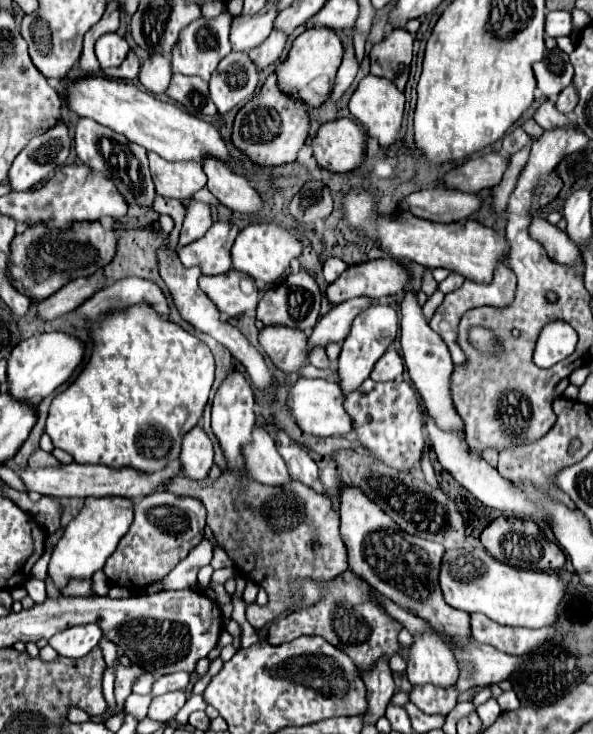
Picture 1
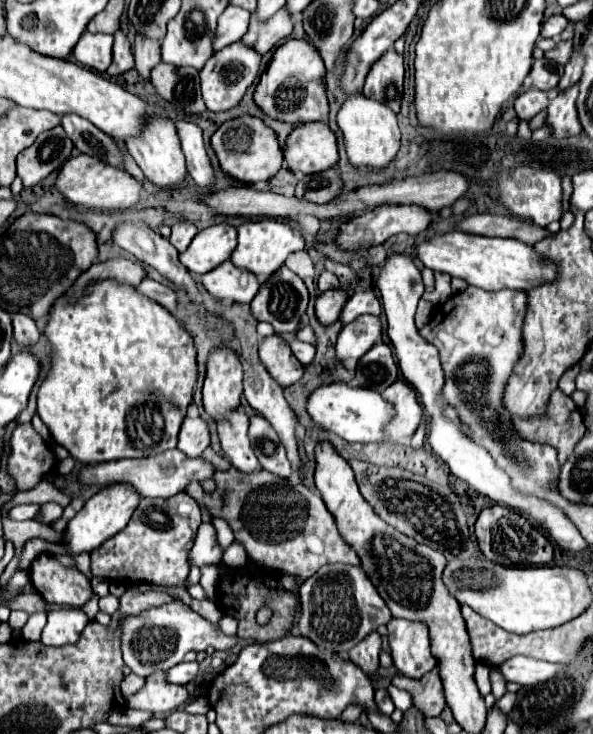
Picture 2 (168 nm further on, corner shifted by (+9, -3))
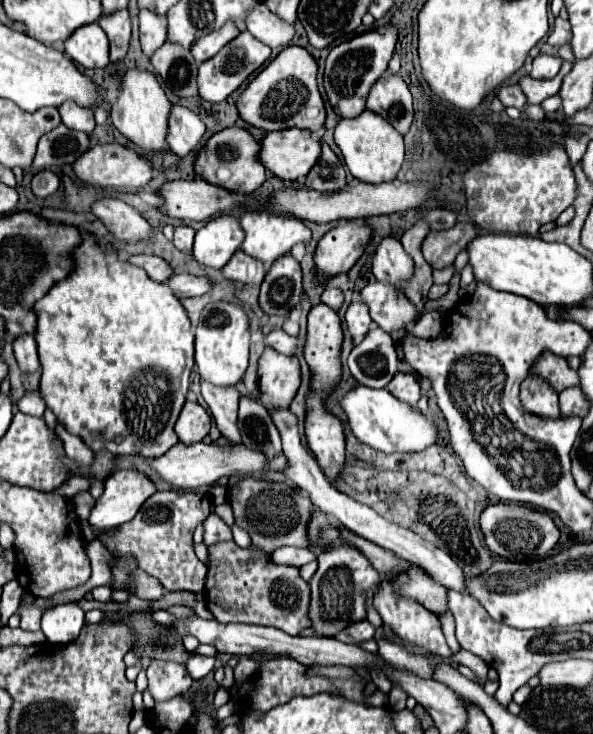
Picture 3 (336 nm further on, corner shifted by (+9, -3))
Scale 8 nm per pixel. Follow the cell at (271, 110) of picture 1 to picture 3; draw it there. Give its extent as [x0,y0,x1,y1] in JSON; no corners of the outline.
[194,127,266,195]

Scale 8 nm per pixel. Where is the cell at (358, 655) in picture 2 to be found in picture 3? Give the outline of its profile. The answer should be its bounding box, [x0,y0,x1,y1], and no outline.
[336,619,374,643]

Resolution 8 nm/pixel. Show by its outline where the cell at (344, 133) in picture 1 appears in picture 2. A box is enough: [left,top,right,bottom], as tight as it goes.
[284,123,338,173]

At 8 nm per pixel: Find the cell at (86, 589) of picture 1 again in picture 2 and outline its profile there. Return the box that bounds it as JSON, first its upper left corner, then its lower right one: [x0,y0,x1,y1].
[30,551,94,607]

